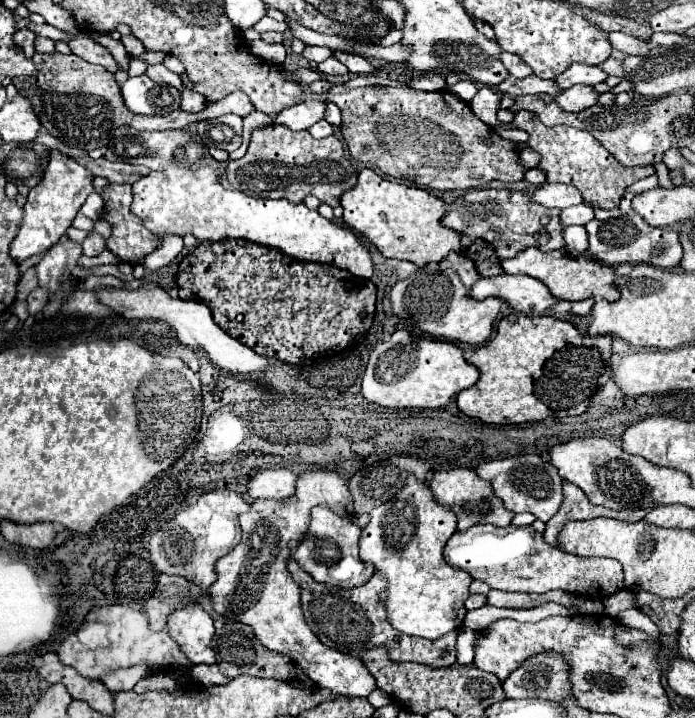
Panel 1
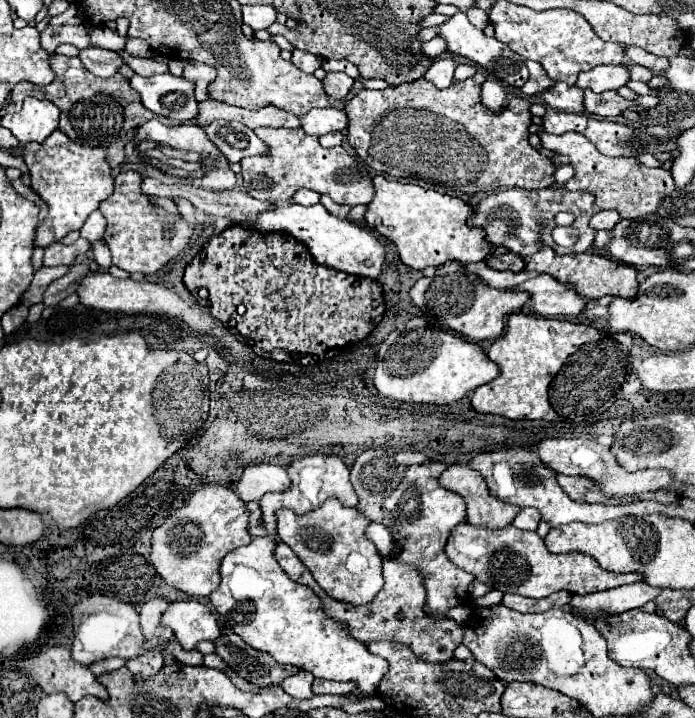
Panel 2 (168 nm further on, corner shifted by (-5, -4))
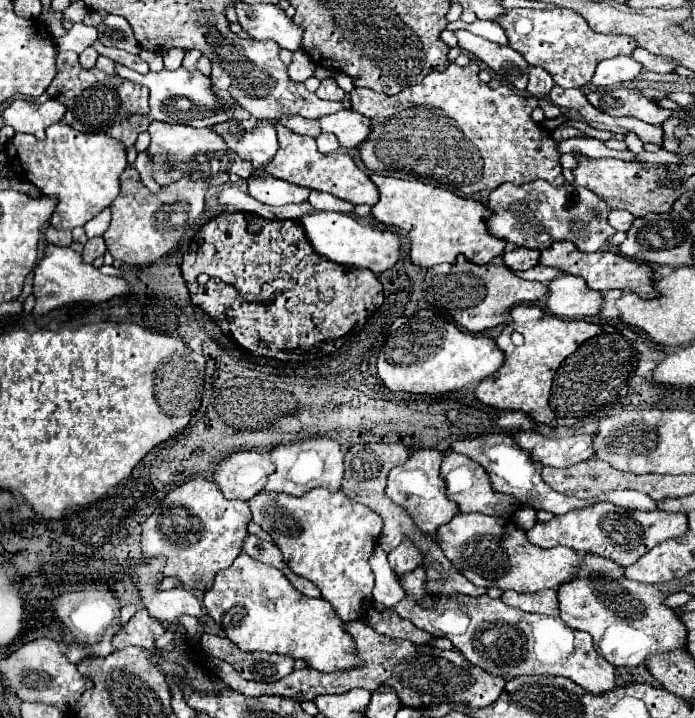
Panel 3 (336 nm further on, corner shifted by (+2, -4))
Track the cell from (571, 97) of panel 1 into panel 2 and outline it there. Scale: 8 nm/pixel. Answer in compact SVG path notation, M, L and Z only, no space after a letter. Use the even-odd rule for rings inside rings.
M590 89L584 91L584 113L598 115L598 117L616 117L624 109L642 111L634 101L622 99L616 91L604 91L604 93L592 93Z

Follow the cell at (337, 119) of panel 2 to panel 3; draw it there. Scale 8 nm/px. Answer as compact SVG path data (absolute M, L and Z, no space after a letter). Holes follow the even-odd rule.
M343 109L339 113L319 119L323 133L337 135L341 147L357 149L371 133L371 121L353 109Z

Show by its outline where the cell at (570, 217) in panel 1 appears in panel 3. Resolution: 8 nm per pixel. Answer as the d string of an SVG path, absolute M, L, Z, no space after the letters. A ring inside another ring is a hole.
M613 211L609 213L609 225L617 231L627 231L629 225L635 221L635 217L629 211Z

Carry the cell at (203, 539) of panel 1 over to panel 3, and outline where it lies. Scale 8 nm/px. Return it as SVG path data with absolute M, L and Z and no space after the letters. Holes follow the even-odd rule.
M195 477L171 489L143 523L143 557L163 555L167 559L163 571L167 577L181 579L187 589L209 591L215 575L227 569L241 553L243 539L249 535L249 523L251 511L245 501L225 499L213 481Z

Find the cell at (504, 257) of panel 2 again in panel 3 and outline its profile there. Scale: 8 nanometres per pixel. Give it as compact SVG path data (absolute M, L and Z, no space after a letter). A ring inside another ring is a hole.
M509 247L505 253L503 253L503 263L513 269L513 271L525 271L525 269L531 269L539 263L539 255L541 251L533 251L533 249L525 249L525 247Z

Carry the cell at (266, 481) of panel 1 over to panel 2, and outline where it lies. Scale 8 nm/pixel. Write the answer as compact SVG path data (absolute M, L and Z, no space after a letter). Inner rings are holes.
M260 463L260 465L250 465L244 469L236 491L242 501L258 501L264 493L270 491L284 491L290 489L290 477L286 467L272 465L272 463Z

